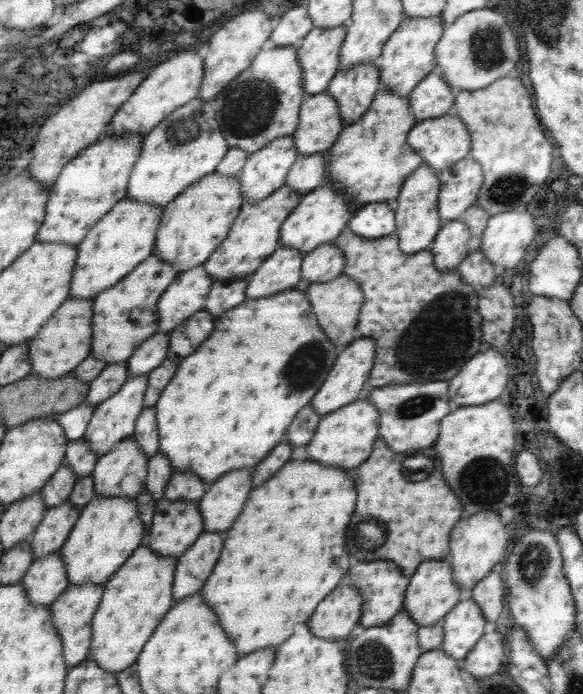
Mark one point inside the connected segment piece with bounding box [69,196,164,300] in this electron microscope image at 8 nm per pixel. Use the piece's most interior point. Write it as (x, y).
(120, 240)

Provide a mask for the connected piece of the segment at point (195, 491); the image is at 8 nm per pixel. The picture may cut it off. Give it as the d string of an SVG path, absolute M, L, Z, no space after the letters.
M174 471L164 490L166 500L170 502L197 503L206 492L206 482L198 478L194 472Z

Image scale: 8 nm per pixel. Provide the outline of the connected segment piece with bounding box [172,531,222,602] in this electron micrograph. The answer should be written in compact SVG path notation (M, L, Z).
M204 531L194 545L177 559L172 586L174 602L200 593L208 574L212 574L220 550L222 538L216 533Z

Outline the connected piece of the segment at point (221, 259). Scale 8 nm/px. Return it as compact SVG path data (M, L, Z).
M284 184L260 202L244 200L228 237L204 262L204 270L214 282L249 278L253 272L280 246L279 230L286 217L298 207L302 196L296 188Z

